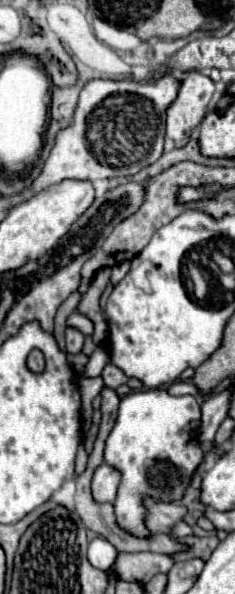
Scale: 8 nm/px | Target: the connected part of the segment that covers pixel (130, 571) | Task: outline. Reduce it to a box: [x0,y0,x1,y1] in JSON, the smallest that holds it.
[116,552,172,578]

